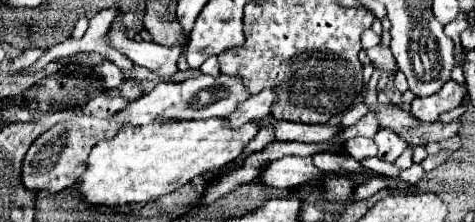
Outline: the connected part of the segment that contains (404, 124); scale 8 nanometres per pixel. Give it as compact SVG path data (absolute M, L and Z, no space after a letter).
M371 78L367 84L367 94L365 94L363 102L375 114L381 128L391 128L409 146L425 146L429 142L439 142L439 140L455 136L455 130L459 130L459 120L455 120L451 124L415 122L415 118L411 118L411 114L407 114L399 106L381 104L375 96L377 94L373 94L373 78Z

